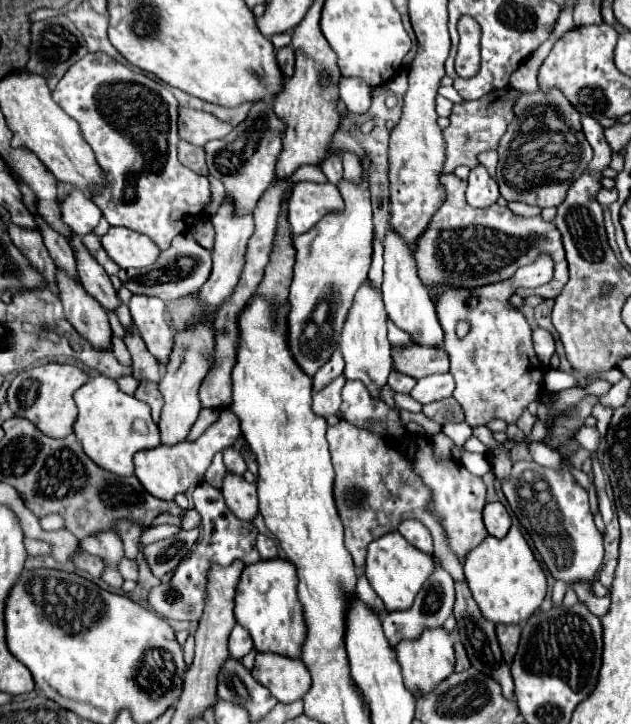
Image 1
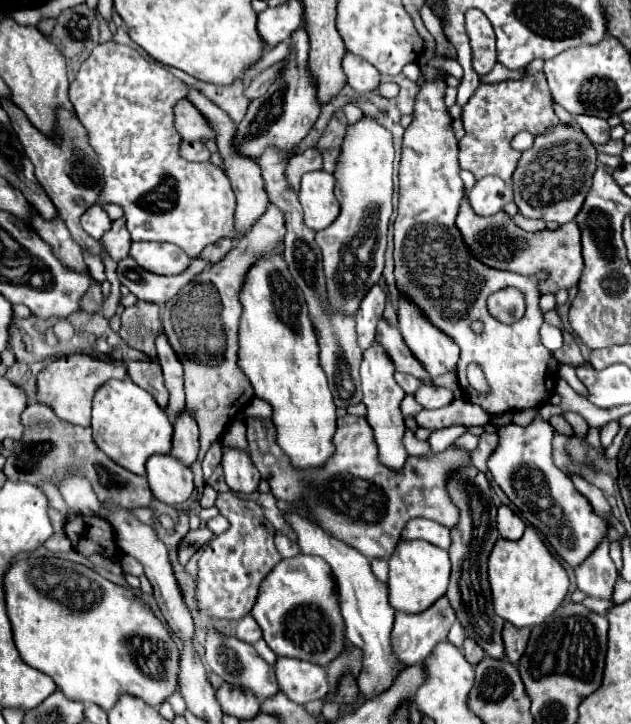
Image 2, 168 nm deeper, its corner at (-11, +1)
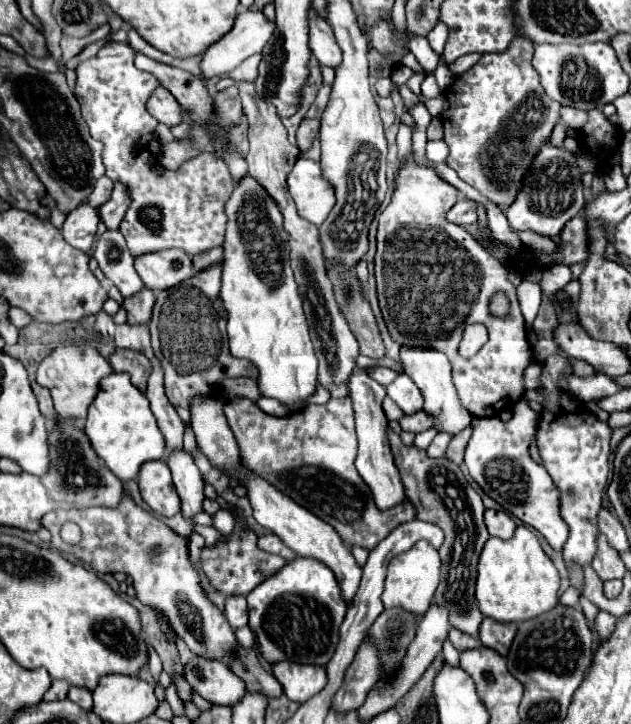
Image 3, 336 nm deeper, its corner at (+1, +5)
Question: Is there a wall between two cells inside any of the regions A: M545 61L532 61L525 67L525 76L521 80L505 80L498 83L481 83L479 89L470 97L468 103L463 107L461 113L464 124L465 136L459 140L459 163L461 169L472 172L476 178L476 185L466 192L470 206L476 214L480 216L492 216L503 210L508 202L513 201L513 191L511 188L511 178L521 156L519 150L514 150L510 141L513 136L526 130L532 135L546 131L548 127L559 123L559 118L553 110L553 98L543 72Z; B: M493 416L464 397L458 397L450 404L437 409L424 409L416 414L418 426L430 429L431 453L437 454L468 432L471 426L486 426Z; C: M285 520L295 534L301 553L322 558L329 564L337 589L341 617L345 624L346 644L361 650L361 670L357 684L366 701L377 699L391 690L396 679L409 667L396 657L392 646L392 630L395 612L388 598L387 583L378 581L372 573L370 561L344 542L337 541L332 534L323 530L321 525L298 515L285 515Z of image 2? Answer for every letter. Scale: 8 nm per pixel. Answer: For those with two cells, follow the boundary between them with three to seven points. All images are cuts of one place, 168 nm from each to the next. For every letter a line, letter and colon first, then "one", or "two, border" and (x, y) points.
A: two, border (477, 181), (484, 175), (494, 174), (510, 185)
B: two, border (467, 428), (461, 424), (453, 424), (431, 431)
C: one

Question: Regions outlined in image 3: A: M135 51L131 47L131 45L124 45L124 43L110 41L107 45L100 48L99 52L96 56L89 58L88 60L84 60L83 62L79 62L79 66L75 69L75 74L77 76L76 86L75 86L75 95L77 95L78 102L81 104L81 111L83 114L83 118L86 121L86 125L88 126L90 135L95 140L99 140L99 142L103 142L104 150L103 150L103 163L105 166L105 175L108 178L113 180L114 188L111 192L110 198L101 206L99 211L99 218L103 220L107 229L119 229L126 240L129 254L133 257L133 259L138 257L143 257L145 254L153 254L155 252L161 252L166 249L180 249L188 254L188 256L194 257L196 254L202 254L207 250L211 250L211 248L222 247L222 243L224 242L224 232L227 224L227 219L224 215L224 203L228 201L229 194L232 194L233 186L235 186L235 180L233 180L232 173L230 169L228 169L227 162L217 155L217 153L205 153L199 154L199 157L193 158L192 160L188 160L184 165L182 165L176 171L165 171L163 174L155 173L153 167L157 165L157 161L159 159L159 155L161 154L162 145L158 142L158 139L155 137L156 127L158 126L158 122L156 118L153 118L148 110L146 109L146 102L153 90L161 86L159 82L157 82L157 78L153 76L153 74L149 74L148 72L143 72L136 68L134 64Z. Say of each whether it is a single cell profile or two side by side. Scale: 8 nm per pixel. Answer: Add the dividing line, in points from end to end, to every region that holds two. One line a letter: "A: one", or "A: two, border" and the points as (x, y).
A: two, border (113, 182), (121, 181), (130, 194), (130, 203), (119, 223), (119, 228)

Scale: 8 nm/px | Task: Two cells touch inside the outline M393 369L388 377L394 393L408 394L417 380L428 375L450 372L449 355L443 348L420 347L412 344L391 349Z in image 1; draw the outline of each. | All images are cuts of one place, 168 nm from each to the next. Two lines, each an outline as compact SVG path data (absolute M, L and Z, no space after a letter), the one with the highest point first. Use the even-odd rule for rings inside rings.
M417 344L392 347L391 357L393 369L415 380L450 372L449 355L443 348L420 347Z
M392 369L388 377L389 387L395 391L394 393L408 394L415 387L417 380L404 373L397 372L396 369Z

